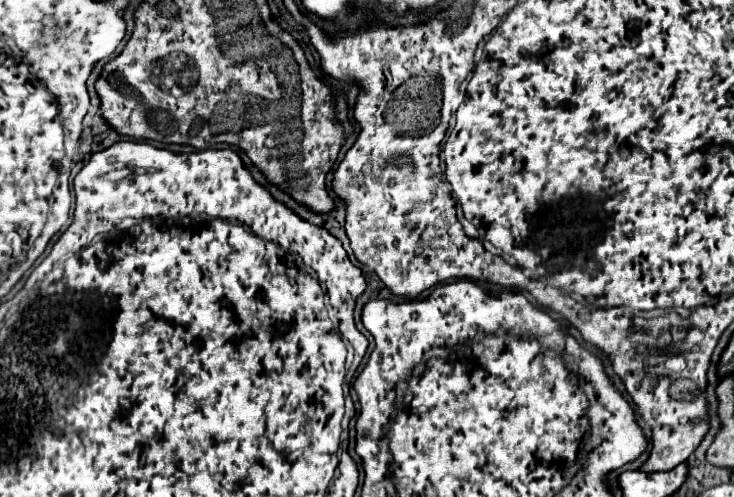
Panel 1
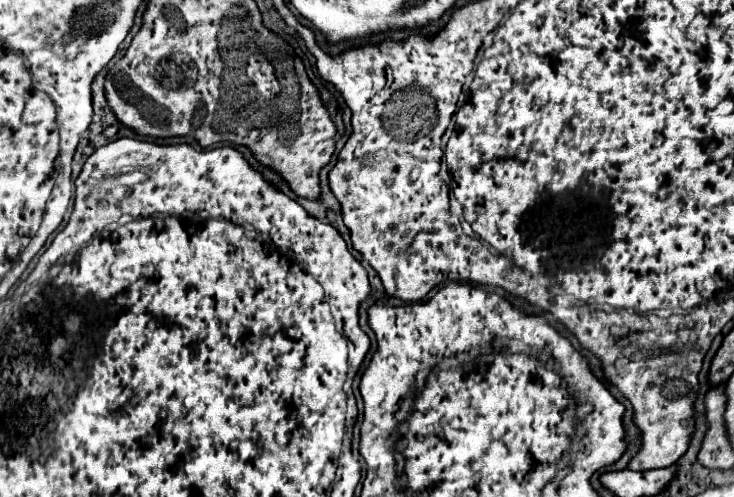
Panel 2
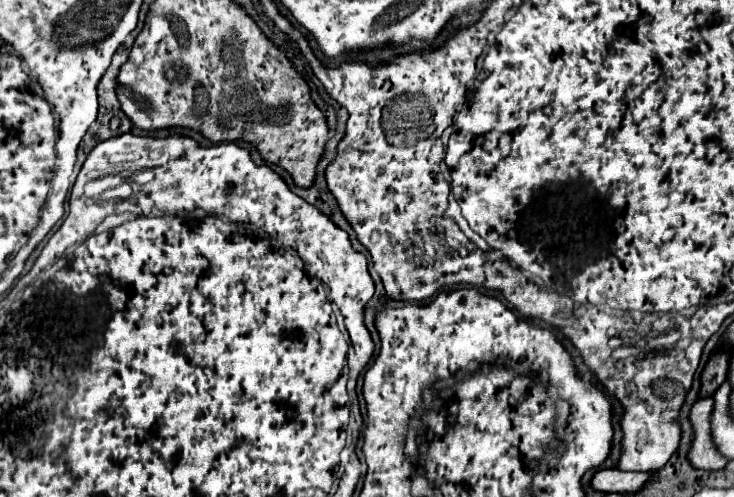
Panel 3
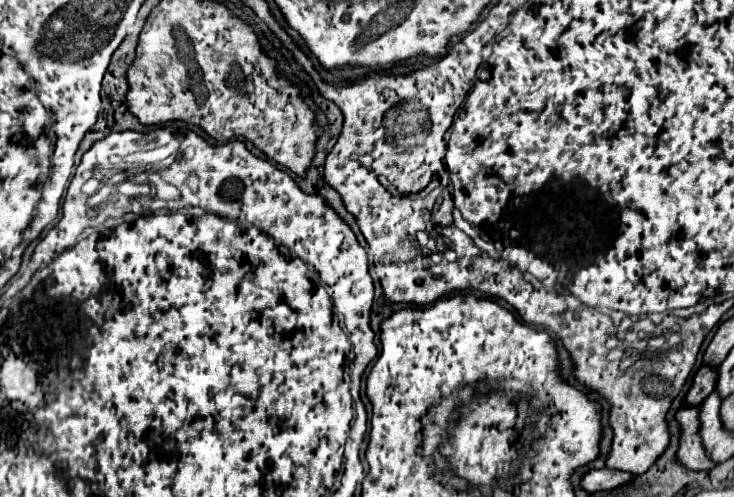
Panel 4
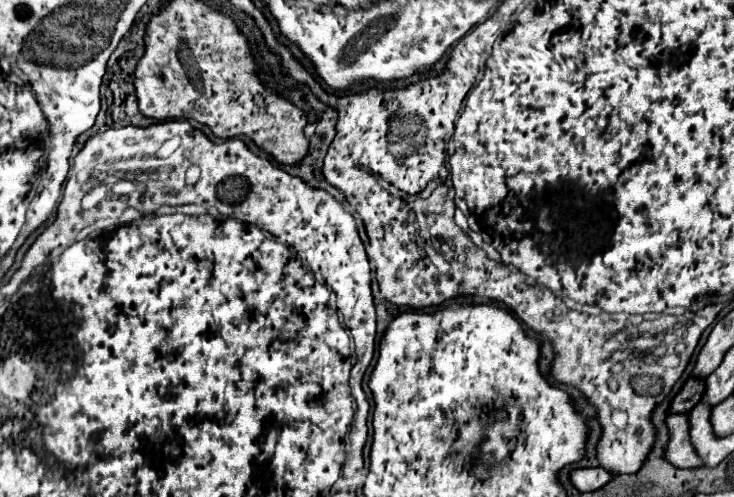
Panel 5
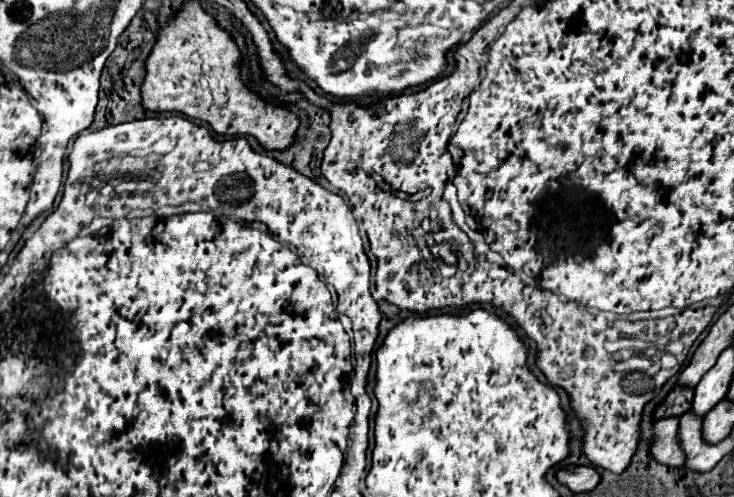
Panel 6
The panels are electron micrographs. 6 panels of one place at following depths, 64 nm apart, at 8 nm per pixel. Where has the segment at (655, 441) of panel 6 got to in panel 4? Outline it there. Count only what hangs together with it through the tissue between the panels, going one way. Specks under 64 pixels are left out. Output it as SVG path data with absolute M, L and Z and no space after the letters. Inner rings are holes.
M682 408L676 422L680 426L676 460L690 470L710 470L714 464L708 460L698 436L698 408Z

